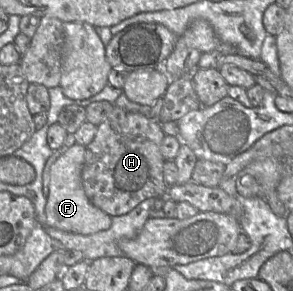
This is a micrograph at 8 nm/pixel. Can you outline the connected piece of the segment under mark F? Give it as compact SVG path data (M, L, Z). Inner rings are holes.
M74 144L66 147L49 169L47 202L44 209L45 227L91 235L107 230L111 226L111 216L94 206L85 194L82 184L82 169L85 161L86 146Z

